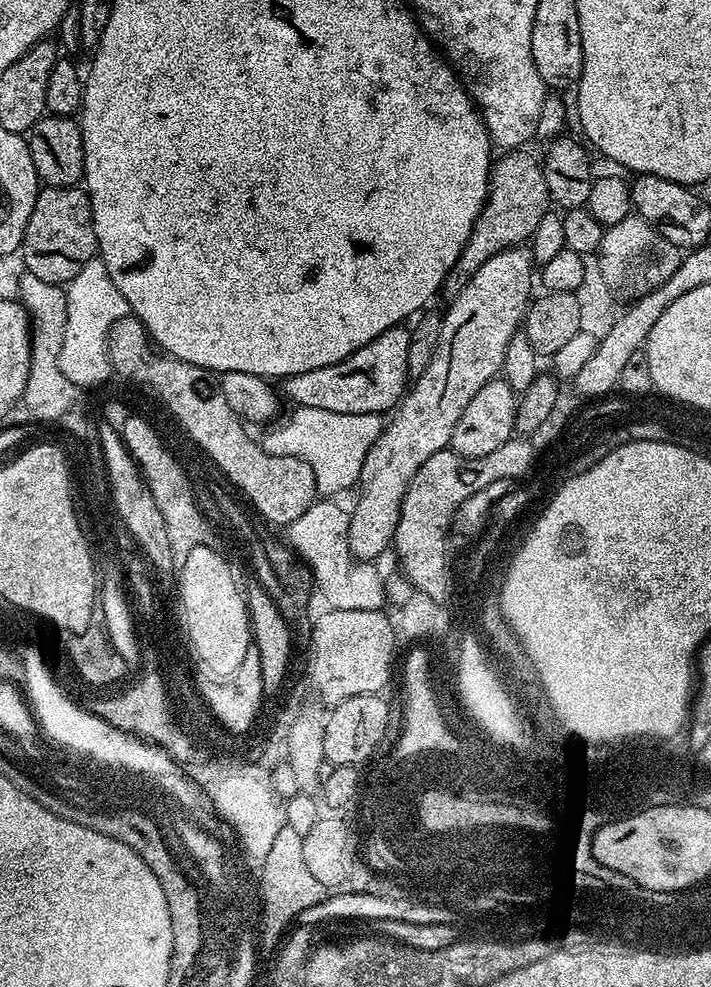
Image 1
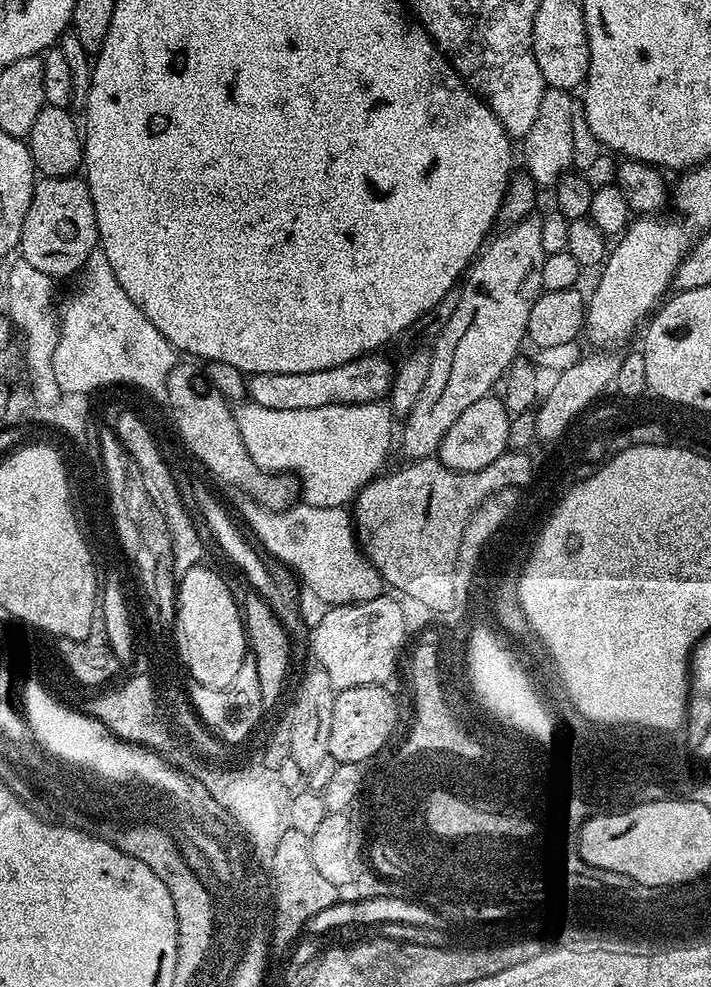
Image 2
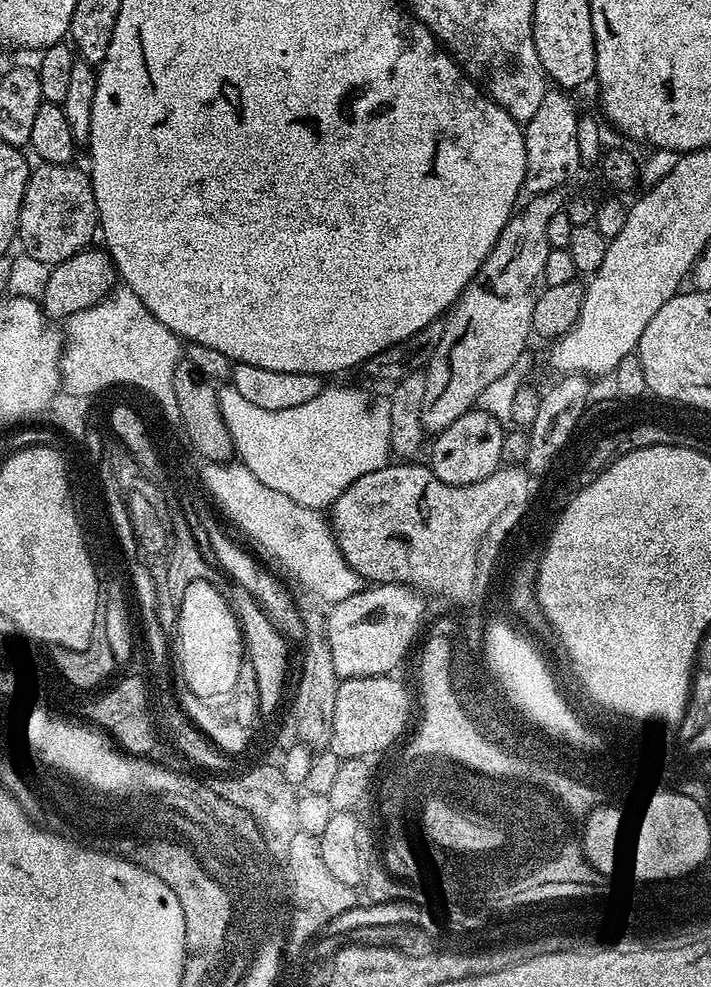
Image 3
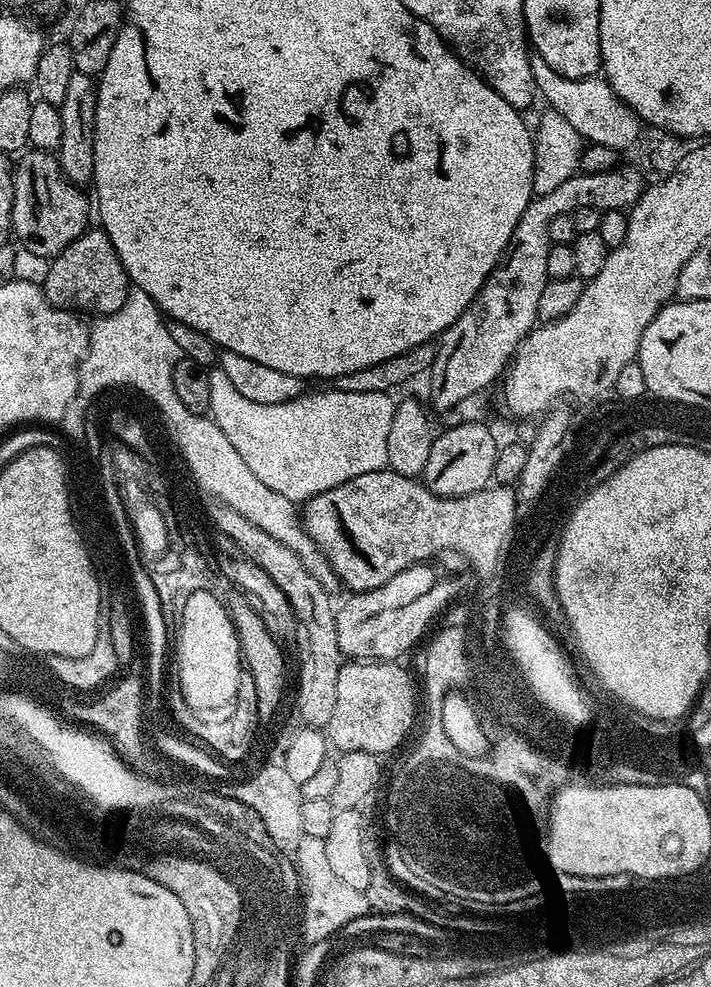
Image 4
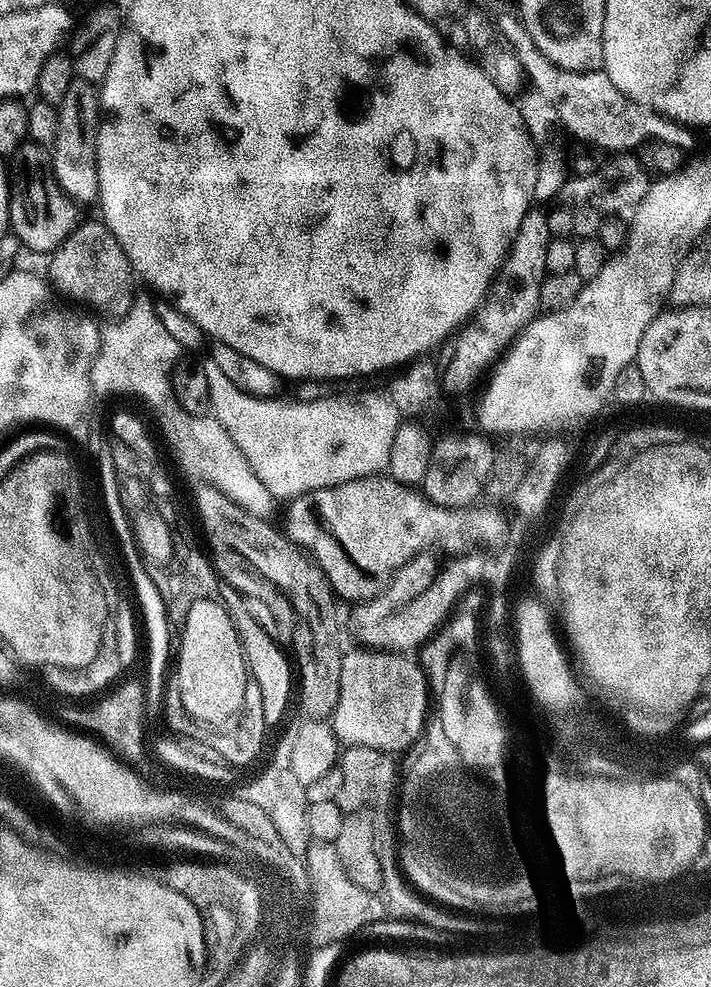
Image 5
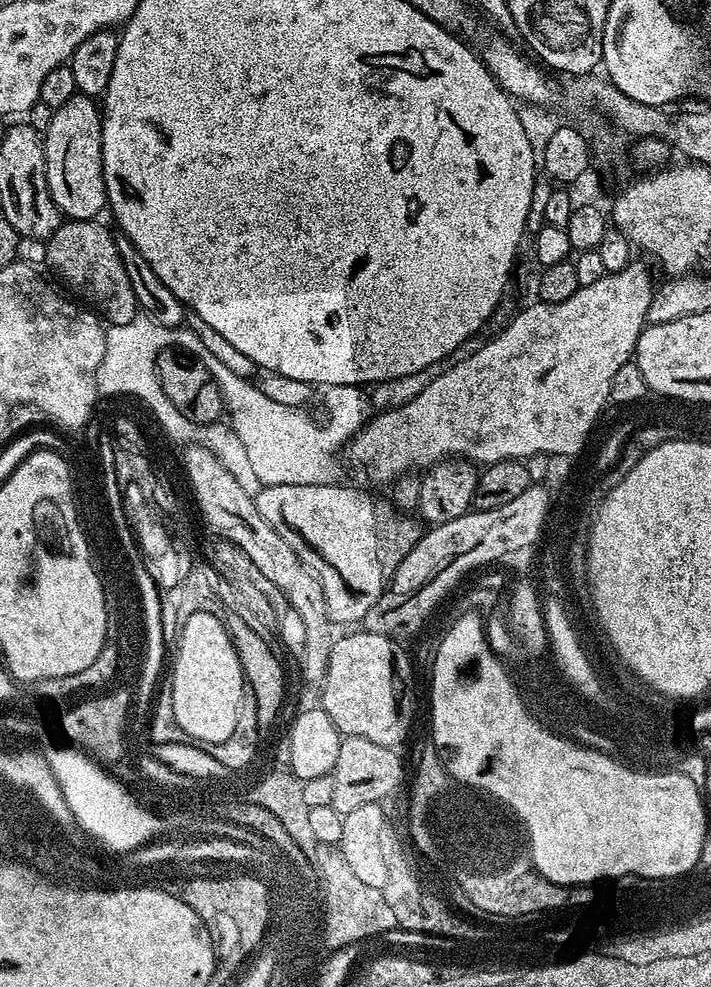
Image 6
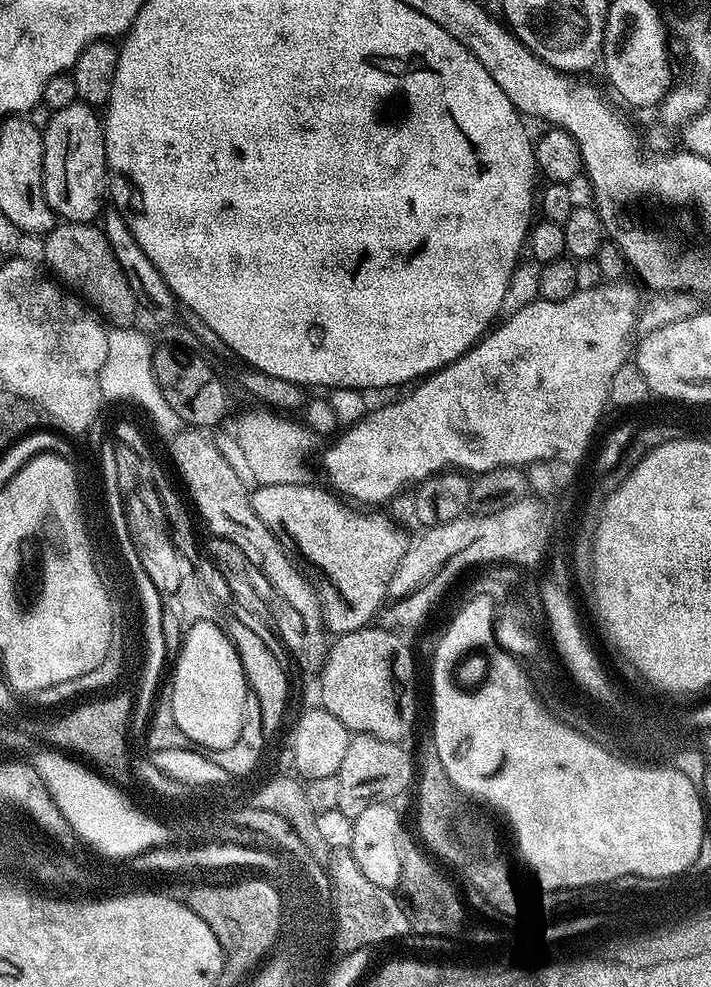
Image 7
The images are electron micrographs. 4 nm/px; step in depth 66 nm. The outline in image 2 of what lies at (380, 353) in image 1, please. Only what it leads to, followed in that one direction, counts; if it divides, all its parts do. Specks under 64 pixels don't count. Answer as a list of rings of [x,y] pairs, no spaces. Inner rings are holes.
[[[369,354],[360,356],[357,360],[346,362],[342,366],[334,366],[330,370],[314,370],[302,374],[266,374],[254,372],[246,380],[246,396],[249,401],[256,403],[266,410],[309,410],[331,404],[362,404],[383,401],[392,391],[392,378],[394,375],[393,361],[388,361],[384,354]]]

